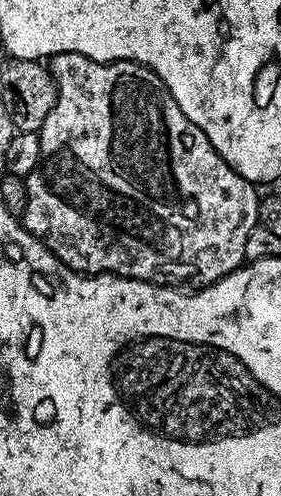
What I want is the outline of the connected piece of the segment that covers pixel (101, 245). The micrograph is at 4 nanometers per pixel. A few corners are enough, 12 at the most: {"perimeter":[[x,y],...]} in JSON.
{"perimeter":[[56,54],[23,227],[202,288],[247,182],[139,62]]}

